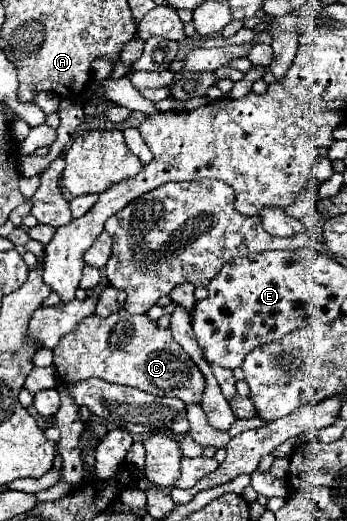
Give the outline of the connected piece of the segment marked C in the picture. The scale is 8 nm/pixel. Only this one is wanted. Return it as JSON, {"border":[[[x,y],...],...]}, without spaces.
{"border":[[[118,309],[110,317],[100,319],[92,313],[52,353],[56,373],[68,385],[100,377],[108,383],[130,385],[152,395],[176,397],[186,405],[198,405],[204,397],[206,381],[198,365],[180,349],[170,329],[158,327],[148,315],[132,315],[126,309]]]}

